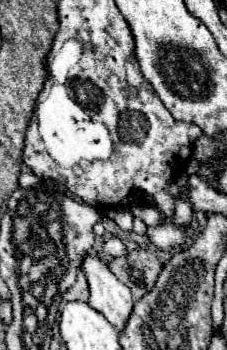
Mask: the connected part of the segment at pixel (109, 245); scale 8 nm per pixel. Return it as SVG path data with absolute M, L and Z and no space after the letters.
M111 236L111 238L107 238L107 240L103 242L103 252L105 252L107 256L111 256L111 258L127 256L127 248L125 248L125 244L123 244L119 238L115 238L115 236Z

